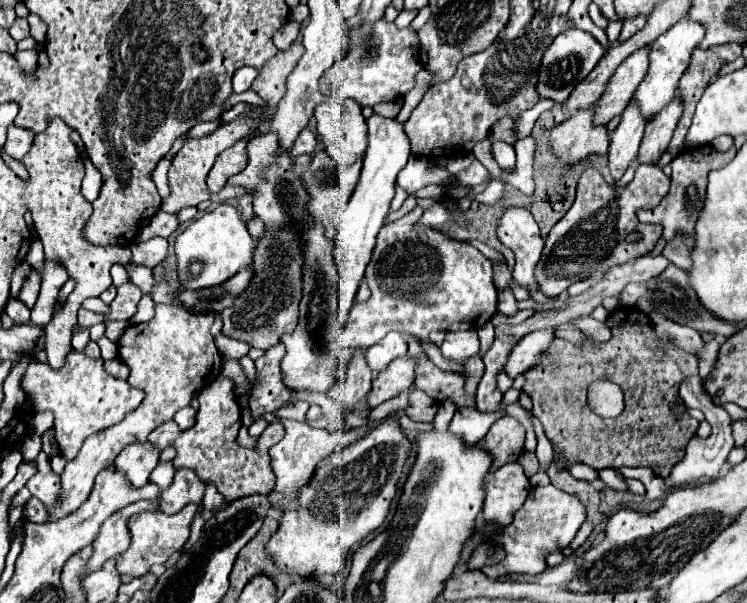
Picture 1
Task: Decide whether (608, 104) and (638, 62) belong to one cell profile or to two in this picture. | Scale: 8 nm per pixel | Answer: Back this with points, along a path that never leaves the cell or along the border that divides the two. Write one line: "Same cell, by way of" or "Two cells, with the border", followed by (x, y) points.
Same cell, by way of (631, 81)

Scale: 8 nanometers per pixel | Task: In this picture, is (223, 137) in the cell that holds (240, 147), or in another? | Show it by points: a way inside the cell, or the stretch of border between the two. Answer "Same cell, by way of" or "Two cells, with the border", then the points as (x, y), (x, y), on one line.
Two cells, with the border (213, 195), (208, 190), (206, 180), (210, 170), (213, 168), (214, 162), (217, 160), (218, 154), (225, 152), (230, 146), (246, 138)

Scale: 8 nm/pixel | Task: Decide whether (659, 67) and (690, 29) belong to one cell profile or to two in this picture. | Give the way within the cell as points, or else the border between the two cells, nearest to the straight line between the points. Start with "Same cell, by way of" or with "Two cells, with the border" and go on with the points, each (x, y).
Same cell, by way of (670, 66)

